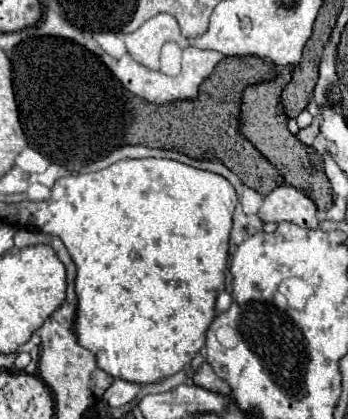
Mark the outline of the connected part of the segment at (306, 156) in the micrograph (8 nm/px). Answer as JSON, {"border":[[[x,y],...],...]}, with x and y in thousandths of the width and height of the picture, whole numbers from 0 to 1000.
{"border":[[[816,160],[816,169],[799,174],[793,189],[713,203],[701,212],[695,251],[690,251],[690,317],[713,327],[724,346],[805,408],[805,418],[828,442],[874,456],[874,465],[885,465],[920,504],[937,504],[954,494],[954,451],[931,413],[931,379],[920,365],[908,365],[902,351],[874,346],[828,313],[822,303],[828,279],[816,274],[816,260],[805,251],[805,222],[833,189],[833,169],[839,160]]]}

